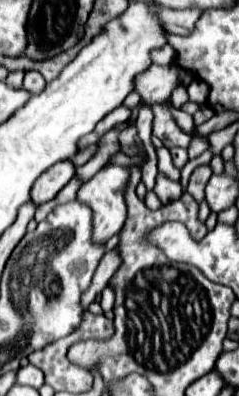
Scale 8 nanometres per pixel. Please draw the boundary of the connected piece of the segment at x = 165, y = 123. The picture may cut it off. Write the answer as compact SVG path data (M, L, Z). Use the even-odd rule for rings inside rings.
M162 102L162 104L150 104L152 108L152 114L154 114L154 136L158 138L166 138L166 148L172 148L172 146L182 146L182 148L188 148L190 144L190 136L184 134L180 130L180 126L176 124L176 120L172 118L170 114L170 106L168 102Z

